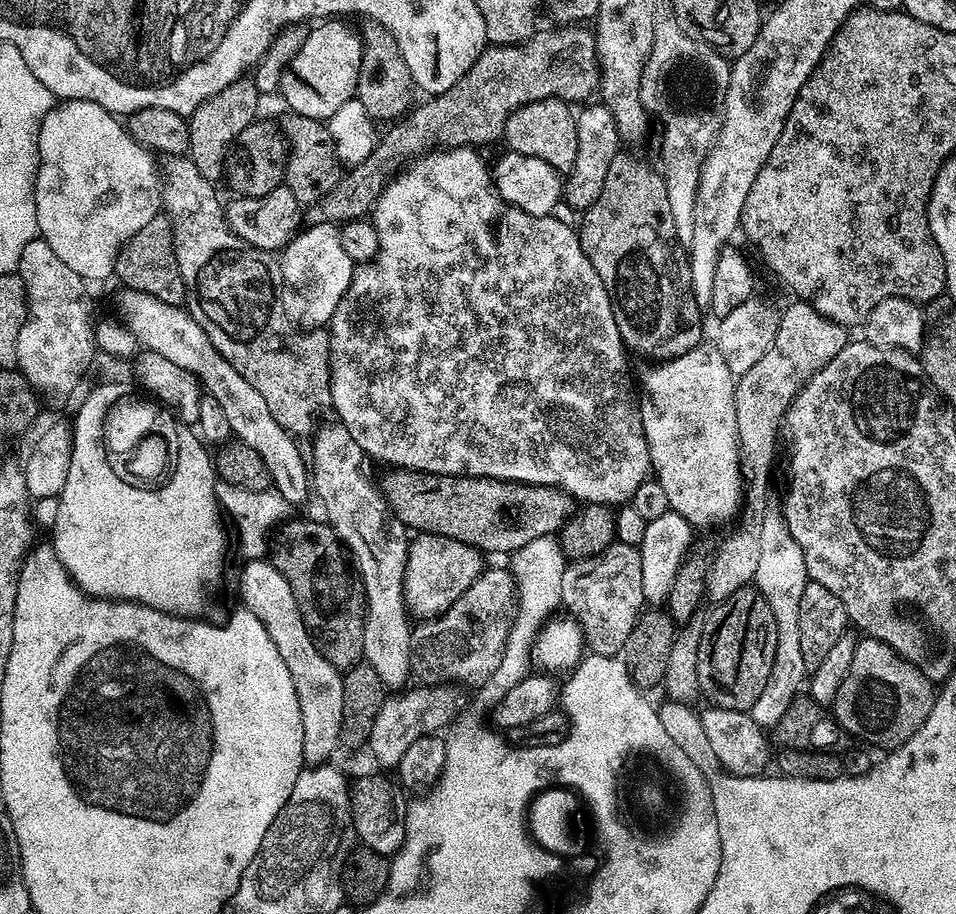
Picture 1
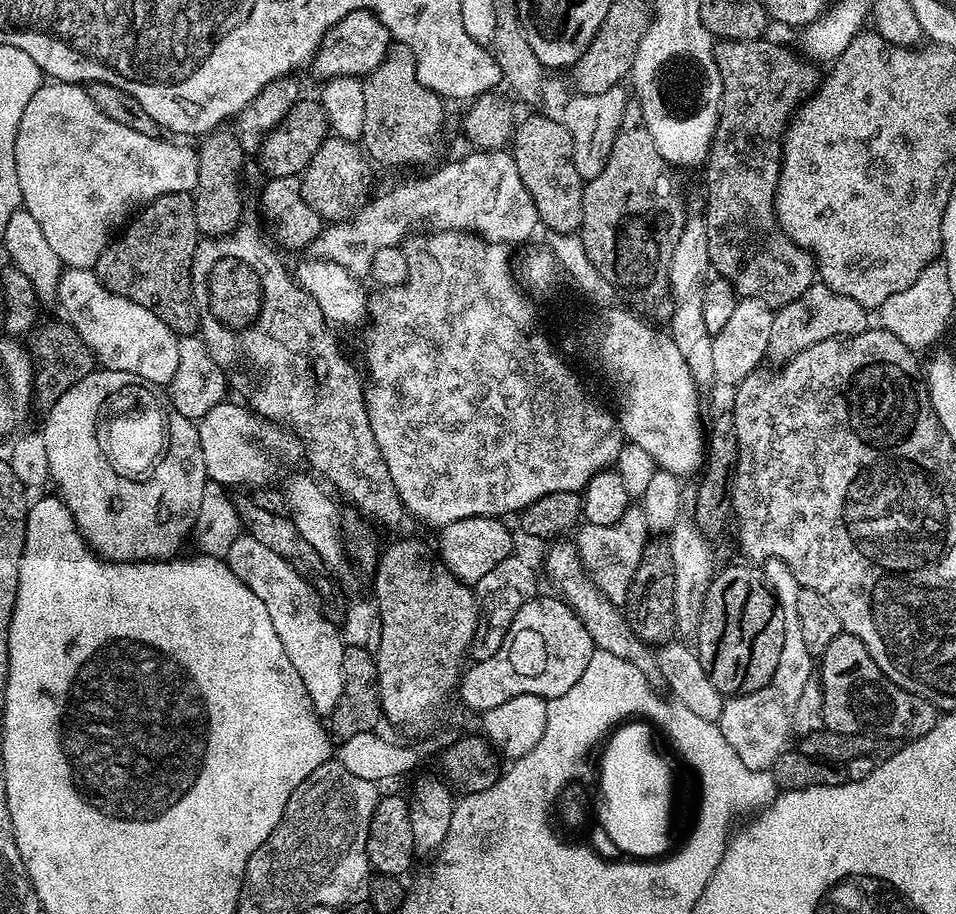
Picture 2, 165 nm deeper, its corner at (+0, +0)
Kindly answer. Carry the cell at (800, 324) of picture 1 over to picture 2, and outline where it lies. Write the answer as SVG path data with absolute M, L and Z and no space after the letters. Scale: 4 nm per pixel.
M814 282L806 290L806 294L798 294L794 302L784 304L775 309L773 326L767 355L779 362L793 360L800 352L818 342L835 340L841 336L857 336L868 331L870 327L869 309L858 306L854 298L846 298L834 290L830 290L822 282Z

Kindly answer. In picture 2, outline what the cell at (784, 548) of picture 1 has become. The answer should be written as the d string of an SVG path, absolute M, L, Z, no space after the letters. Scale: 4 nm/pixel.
M780 560L763 561L762 571L768 582L768 586L772 589L773 596L776 597L778 612L785 624L785 640L782 646L782 654L778 661L776 672L768 684L754 693L744 694L740 696L729 697L725 699L721 716L718 721L720 725L720 733L726 738L726 742L730 744L731 749L738 754L738 758L745 763L746 768L750 770L758 770L759 772L769 771L772 764L780 757L781 753L787 747L787 740L791 739L793 716L798 701L802 698L802 693L806 688L806 683L813 679L816 664L814 658L806 650L806 642L802 642L801 626L798 619L798 594L800 593L800 583L792 577L792 571Z

